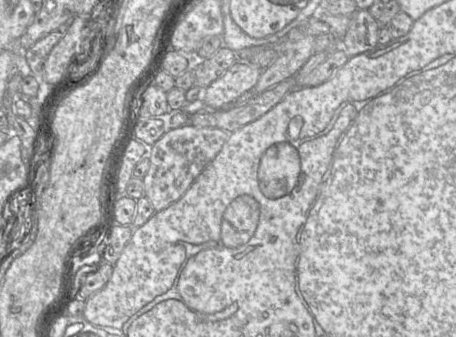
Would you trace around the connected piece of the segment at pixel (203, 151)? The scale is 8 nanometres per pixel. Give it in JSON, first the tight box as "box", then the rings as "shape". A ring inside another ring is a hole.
{"box":[143,123,228,212],"shape":[[[187,123],[165,132],[152,146],[147,155],[150,166],[143,177],[144,196],[150,201],[155,212],[167,208],[177,201],[215,158],[227,140],[228,133],[218,128],[194,127]]]}

